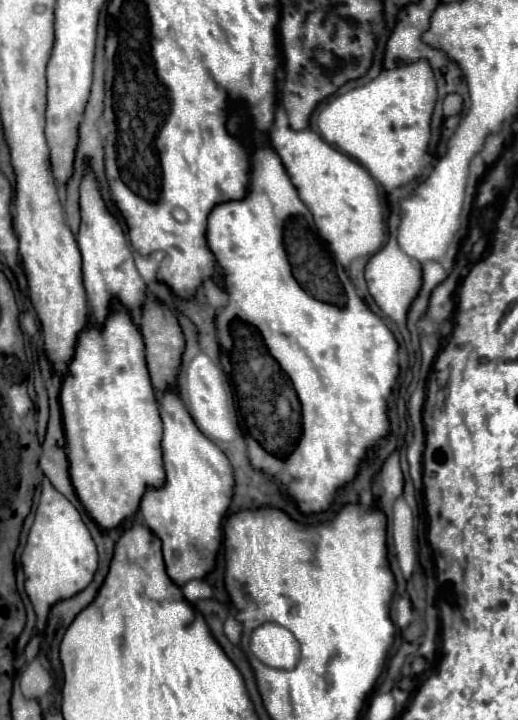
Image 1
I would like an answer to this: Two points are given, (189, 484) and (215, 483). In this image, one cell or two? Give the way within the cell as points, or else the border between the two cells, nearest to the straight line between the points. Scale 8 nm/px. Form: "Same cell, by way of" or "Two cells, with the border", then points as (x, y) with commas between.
Same cell, by way of (202, 487)

